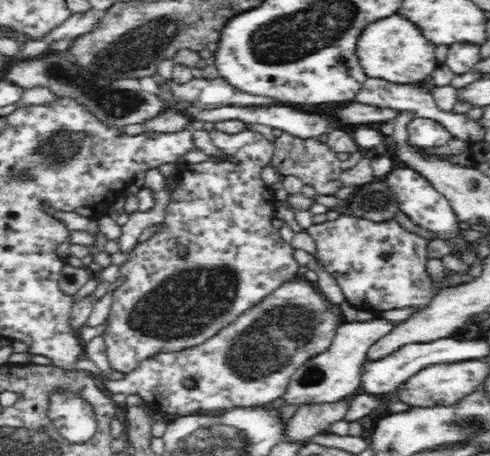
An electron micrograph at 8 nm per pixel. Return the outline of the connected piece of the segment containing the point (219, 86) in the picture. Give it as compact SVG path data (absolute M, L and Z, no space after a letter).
M220 77L214 78L214 80L191 79L182 85L171 82L169 88L175 92L177 98L194 103L200 109L226 105L266 106L266 104L280 104L280 99L247 94Z

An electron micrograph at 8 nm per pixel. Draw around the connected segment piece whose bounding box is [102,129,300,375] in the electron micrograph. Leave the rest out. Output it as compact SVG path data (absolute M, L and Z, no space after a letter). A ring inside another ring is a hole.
M213 129L208 134L212 143L228 157L234 157L237 163L231 160L222 163L206 161L190 164L188 170L180 172L166 206L163 231L136 244L128 253L128 260L119 266L124 282L112 291L108 324L102 334L107 359L116 372L126 375L157 354L182 352L204 344L246 310L260 305L285 282L292 282L300 270L300 264L294 259L295 248L286 243L272 225L276 199L261 177L261 171L271 165L274 157L274 142L251 129L238 134ZM178 246L188 250L186 256L179 256Z

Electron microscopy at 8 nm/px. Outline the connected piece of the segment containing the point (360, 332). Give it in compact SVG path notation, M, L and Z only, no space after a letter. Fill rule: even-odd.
M376 315L368 321L344 321L342 326L335 330L334 342L330 348L316 358L304 362L290 379L287 389L280 397L282 406L310 406L336 404L344 400L349 401L361 389L362 368L367 359L367 350L382 335L392 330L394 323Z

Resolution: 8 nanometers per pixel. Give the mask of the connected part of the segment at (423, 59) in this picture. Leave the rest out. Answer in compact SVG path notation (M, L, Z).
M399 14L369 25L360 36L357 52L370 78L382 78L398 84L420 84L439 65L433 43L413 20Z

